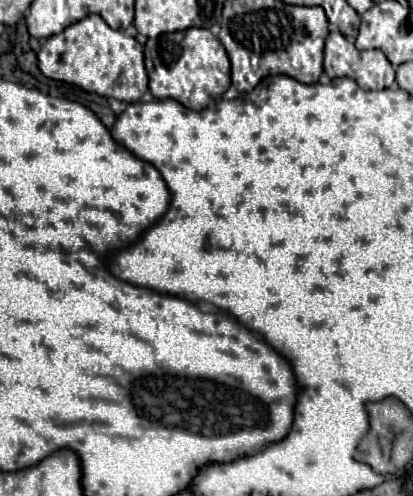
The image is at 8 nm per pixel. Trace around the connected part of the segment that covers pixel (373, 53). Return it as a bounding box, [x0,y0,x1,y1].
[324,30,394,90]

